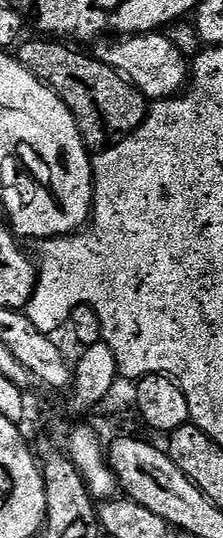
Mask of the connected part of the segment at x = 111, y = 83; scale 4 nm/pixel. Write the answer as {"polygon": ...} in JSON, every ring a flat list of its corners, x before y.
{"polygon":[[36,37,29,43,19,44,20,64,38,81,42,81,70,109,85,144,92,149,100,149,121,137,127,137,140,128,149,104,144,94,132,86,120,72,91,54,71,51,64,41,53,41,48,37]]}

